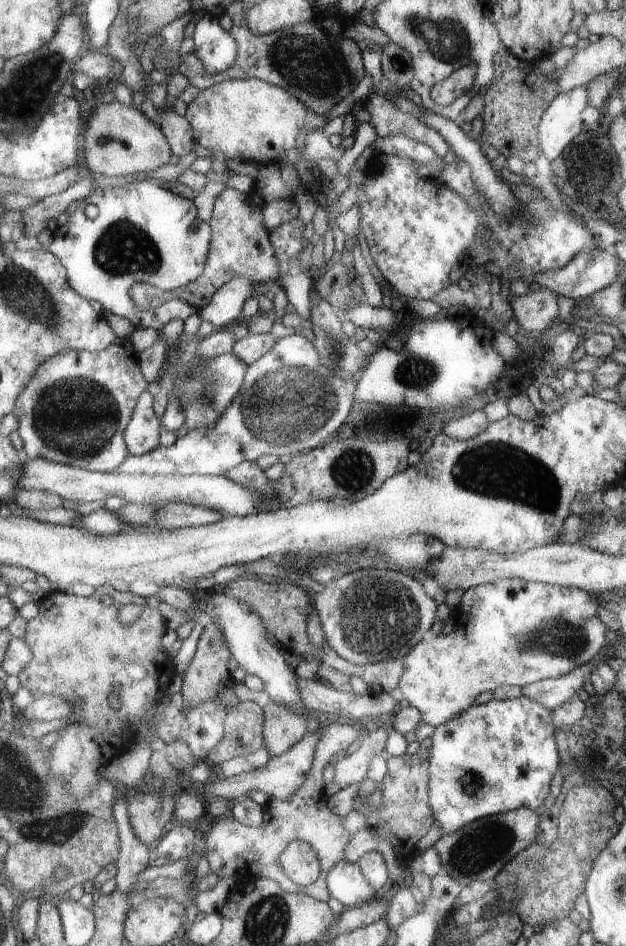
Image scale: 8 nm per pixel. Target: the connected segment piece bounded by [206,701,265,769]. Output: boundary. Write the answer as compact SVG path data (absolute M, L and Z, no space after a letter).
M250 701L237 704L228 711L225 738L209 752L207 762L217 769L227 760L260 750L264 742L264 723L264 708L259 704Z

